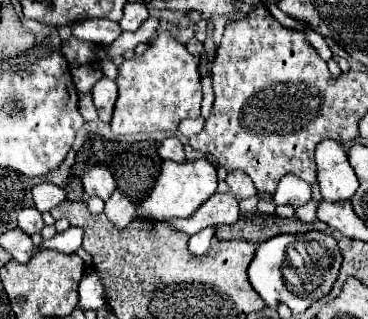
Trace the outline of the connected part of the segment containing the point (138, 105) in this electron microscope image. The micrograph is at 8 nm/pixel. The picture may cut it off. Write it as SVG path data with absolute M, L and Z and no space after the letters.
M160 32L148 52L124 60L118 70L118 100L114 106L114 118L110 122L114 134L132 134L132 132L156 132L170 130L174 132L184 118L200 116L202 88L198 74L200 60L192 56L184 44L178 42L170 32Z

